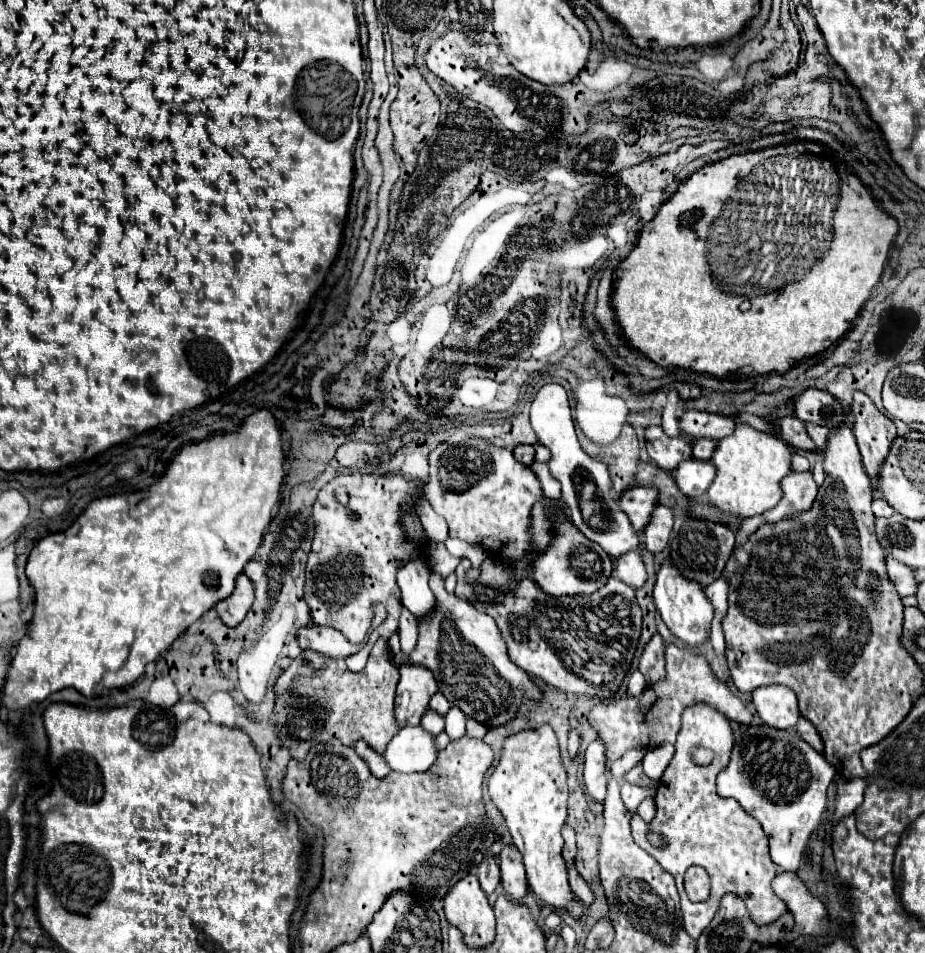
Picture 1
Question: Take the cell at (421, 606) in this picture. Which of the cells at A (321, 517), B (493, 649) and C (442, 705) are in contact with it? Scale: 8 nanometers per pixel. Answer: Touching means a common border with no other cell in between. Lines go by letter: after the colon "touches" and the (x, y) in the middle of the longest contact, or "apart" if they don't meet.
A: touches (396, 575)
B: touches (434, 596)
C: apart

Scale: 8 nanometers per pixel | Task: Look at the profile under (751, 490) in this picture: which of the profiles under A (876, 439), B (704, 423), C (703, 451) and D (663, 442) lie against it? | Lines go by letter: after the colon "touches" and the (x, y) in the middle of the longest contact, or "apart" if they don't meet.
A: apart
B: touches (730, 435)
C: touches (714, 449)
D: apart

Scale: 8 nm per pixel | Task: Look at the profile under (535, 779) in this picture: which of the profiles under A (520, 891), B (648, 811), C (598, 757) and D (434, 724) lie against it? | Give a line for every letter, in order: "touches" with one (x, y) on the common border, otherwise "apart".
A: touches (522, 862)
B: apart
C: apart
D: apart

